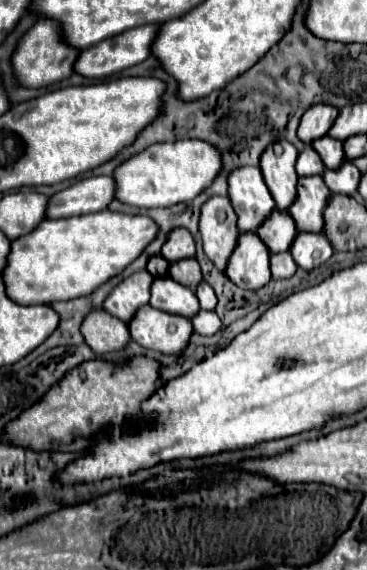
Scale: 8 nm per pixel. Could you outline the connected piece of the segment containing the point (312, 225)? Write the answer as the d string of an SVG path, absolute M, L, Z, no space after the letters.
M321 176L299 178L299 194L289 208L299 232L323 232L323 208L327 208L329 198L331 190Z

